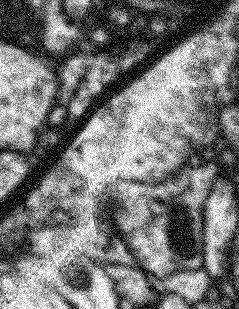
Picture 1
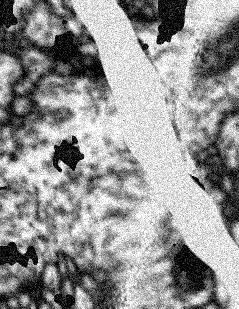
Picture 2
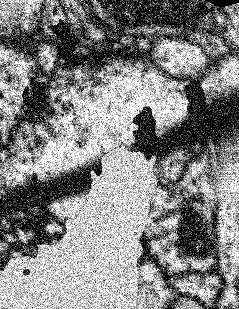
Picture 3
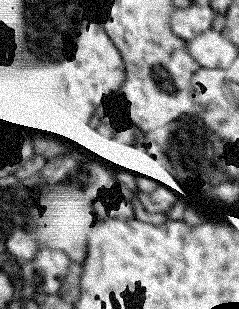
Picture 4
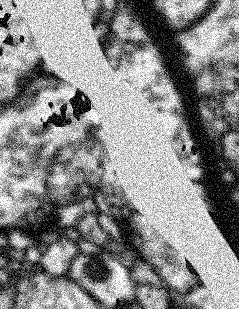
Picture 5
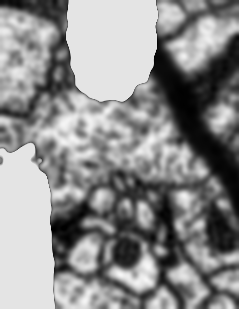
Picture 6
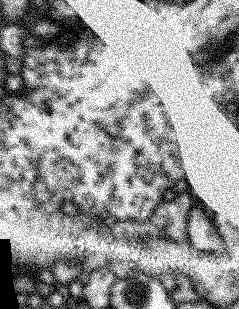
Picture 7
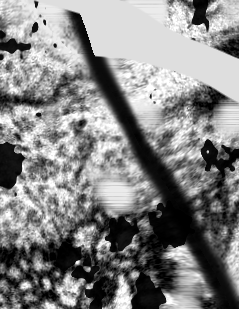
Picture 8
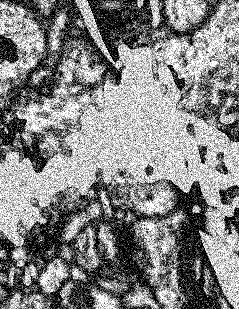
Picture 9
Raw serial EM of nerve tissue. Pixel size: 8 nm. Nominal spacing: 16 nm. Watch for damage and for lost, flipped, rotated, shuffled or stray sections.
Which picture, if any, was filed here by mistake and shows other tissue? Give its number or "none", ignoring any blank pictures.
4

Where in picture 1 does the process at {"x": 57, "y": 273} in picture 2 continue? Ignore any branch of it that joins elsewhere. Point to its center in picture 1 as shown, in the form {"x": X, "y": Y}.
{"x": 41, "y": 243}

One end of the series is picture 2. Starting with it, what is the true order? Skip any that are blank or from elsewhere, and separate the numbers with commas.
2, 6, 3, 8, 7, 1, 5, 9

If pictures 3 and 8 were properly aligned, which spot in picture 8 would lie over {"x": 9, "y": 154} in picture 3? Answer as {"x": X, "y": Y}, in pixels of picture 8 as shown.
{"x": 54, "y": 108}

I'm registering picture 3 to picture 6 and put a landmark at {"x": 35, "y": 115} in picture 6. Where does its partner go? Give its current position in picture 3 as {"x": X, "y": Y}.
{"x": 15, "y": 148}

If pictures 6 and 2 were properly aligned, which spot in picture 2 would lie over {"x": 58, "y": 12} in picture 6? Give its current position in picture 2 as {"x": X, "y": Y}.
{"x": 18, "y": 47}

